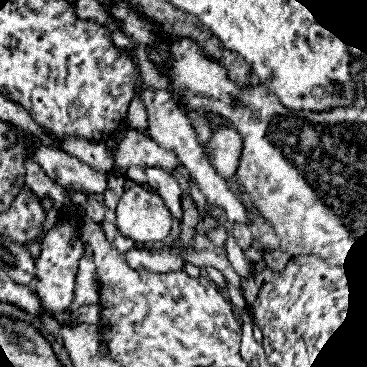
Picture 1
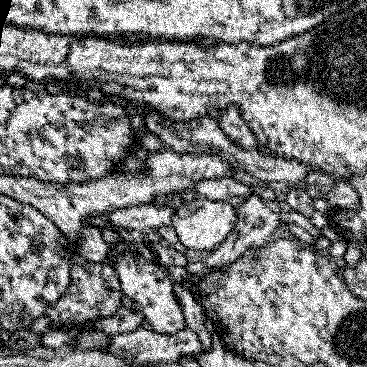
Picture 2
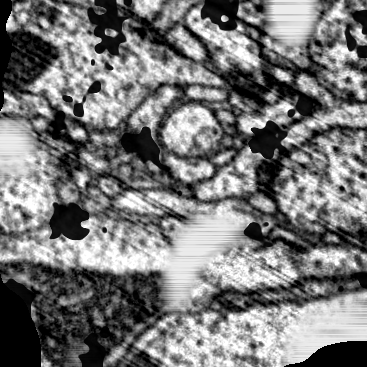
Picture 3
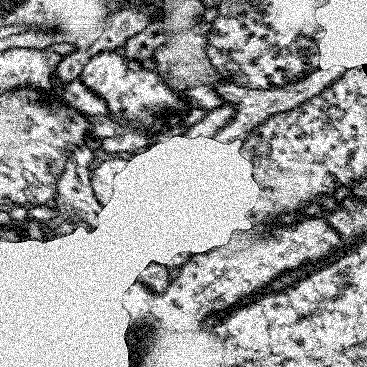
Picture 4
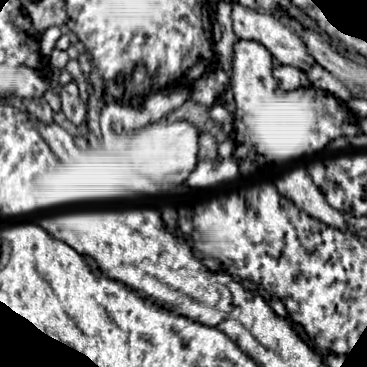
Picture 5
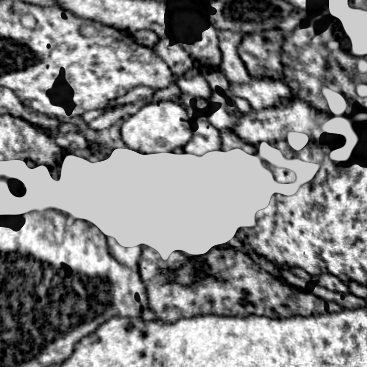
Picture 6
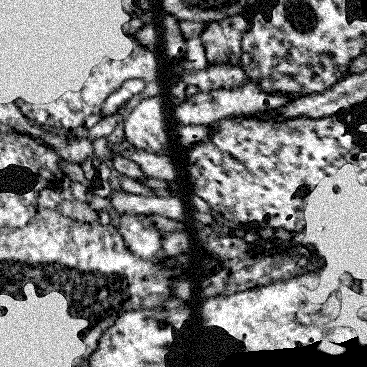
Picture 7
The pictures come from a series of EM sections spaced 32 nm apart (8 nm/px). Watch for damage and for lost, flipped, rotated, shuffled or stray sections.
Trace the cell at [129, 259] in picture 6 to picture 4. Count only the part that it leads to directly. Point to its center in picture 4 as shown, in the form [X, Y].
[156, 277]

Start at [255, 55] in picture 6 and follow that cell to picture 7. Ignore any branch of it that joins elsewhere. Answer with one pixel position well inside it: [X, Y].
[223, 38]

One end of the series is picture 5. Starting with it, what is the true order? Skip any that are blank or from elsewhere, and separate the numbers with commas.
5, 2, 4, 3, 1, 7, 6

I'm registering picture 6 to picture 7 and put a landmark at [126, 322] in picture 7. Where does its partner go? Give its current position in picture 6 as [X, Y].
[109, 329]

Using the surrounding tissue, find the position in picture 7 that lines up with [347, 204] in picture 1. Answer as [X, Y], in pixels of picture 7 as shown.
[38, 280]

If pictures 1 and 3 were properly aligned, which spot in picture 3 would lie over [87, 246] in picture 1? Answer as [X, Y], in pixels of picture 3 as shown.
[218, 68]

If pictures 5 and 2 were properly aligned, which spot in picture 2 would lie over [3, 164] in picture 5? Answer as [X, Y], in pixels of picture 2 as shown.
[336, 127]

